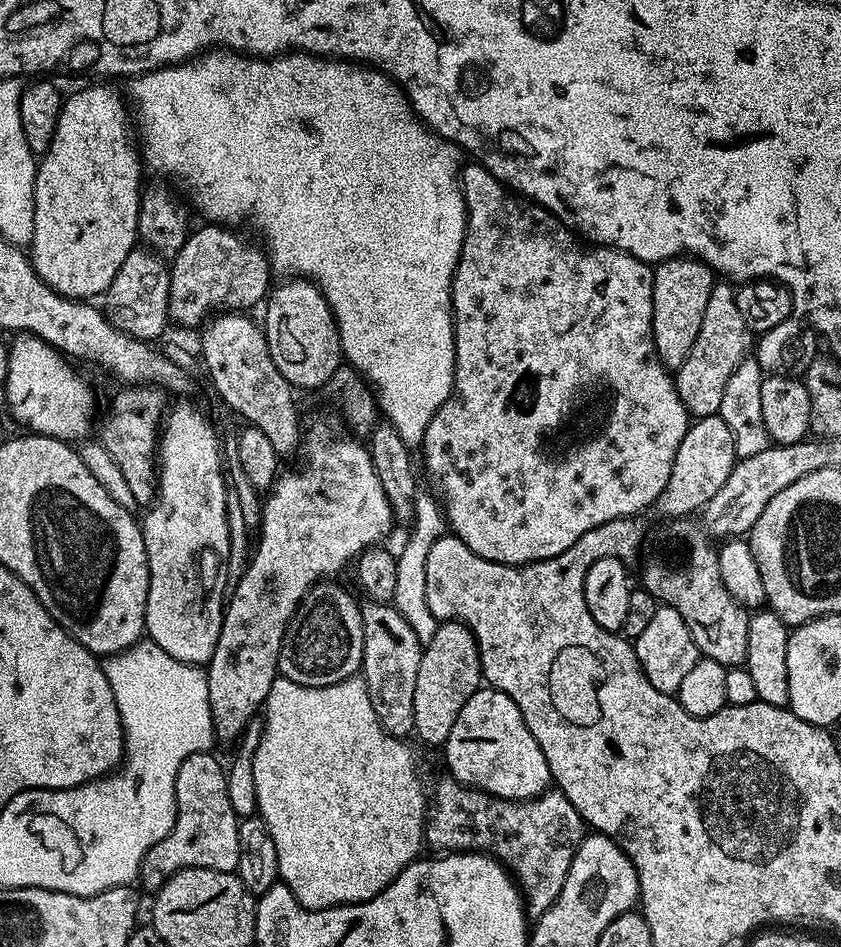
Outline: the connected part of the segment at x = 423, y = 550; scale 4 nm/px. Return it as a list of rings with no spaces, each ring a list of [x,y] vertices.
[[[417,495],[416,519],[410,526],[412,533],[404,544],[404,549],[396,556],[396,569],[398,570],[398,583],[394,586],[394,598],[392,604],[410,622],[410,630],[418,634],[421,642],[434,638],[438,627],[437,617],[430,614],[430,606],[426,602],[426,554],[430,554],[430,546],[439,536],[445,535],[446,517],[441,501],[432,496]]]

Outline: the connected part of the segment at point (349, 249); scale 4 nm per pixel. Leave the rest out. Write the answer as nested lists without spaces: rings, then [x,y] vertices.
[[[205,50],[183,64],[169,64],[156,68],[153,72],[144,72],[129,84],[132,85],[129,86],[127,95],[130,100],[132,95],[134,124],[138,132],[140,127],[141,136],[139,132],[138,140],[142,145],[143,163],[147,167],[149,164],[154,171],[161,172],[164,175],[161,177],[171,178],[177,185],[180,183],[192,199],[191,207],[196,207],[205,216],[205,221],[221,226],[240,226],[236,224],[249,220],[264,235],[262,244],[275,275],[277,272],[280,278],[303,278],[319,286],[320,293],[326,298],[336,319],[343,359],[368,381],[383,419],[388,420],[394,430],[398,430],[398,434],[402,434],[402,442],[410,446],[423,445],[424,431],[426,426],[430,426],[430,418],[434,418],[442,402],[452,396],[452,383],[456,373],[452,279],[468,225],[468,207],[460,189],[461,149],[451,140],[443,140],[412,111],[403,88],[391,76],[386,76],[371,66],[349,62],[343,58],[325,58],[295,50],[267,58],[231,50]]]

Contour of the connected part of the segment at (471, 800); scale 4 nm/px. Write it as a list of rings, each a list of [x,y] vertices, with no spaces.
[[[451,778],[438,781],[436,789],[431,789],[424,821],[424,843],[429,849],[437,848],[440,854],[483,852],[500,861],[512,873],[532,918],[546,914],[562,894],[562,882],[585,835],[583,818],[558,790],[543,792],[533,800],[503,800]]]

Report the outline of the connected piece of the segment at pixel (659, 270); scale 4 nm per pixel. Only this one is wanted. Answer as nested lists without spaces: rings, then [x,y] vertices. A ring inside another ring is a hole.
[[[687,254],[672,256],[655,265],[652,273],[652,337],[656,347],[656,357],[665,368],[675,370],[686,362],[698,330],[702,330],[702,317],[706,314],[706,302],[714,283],[714,273],[703,260]]]

